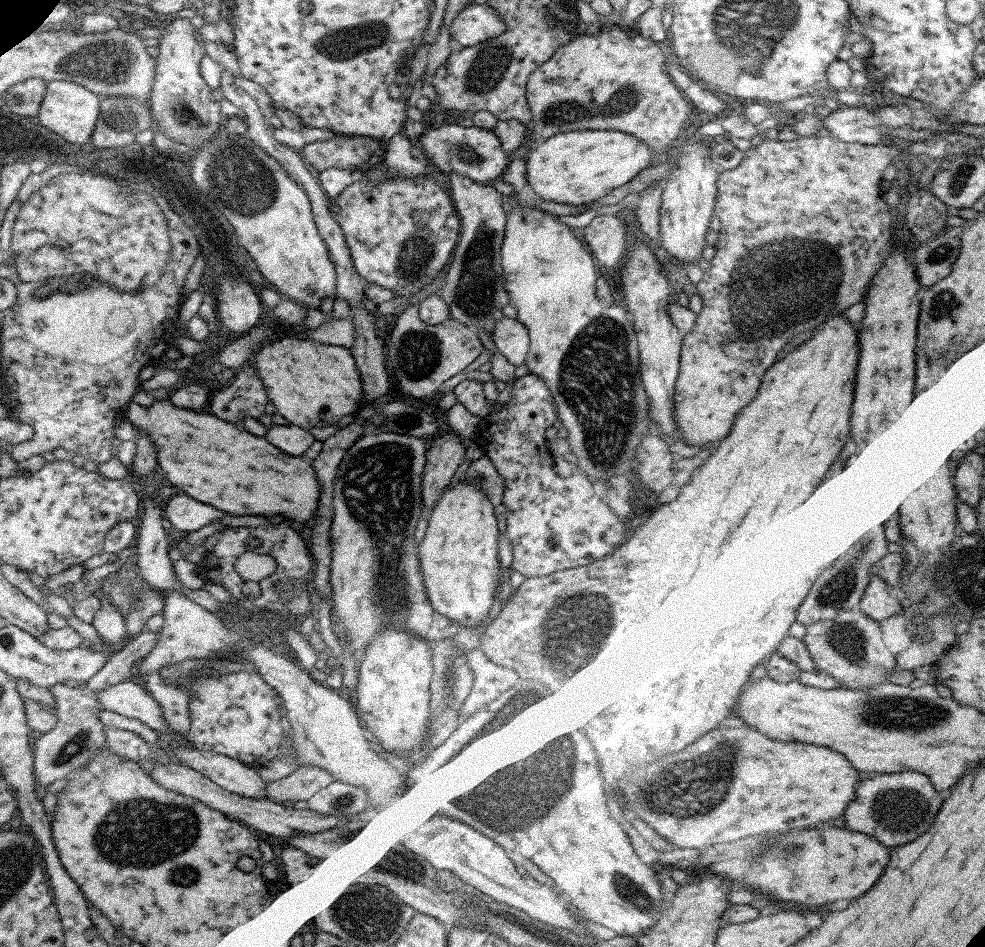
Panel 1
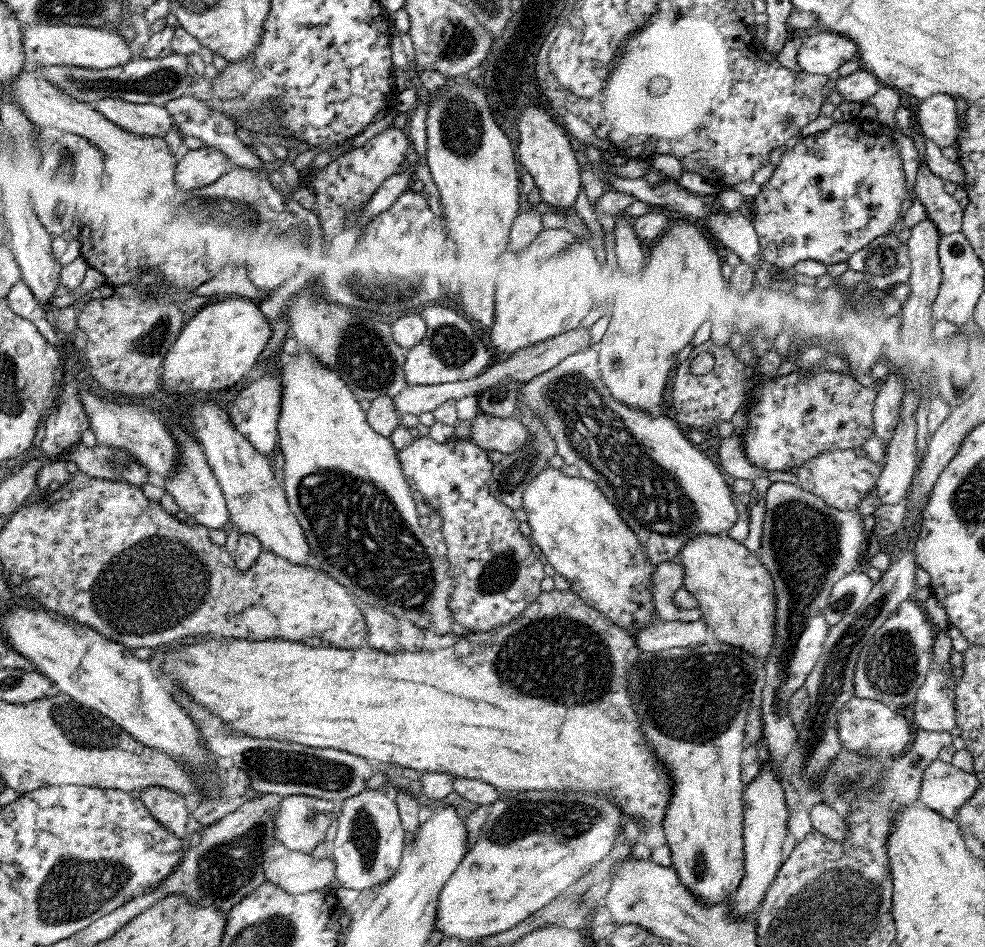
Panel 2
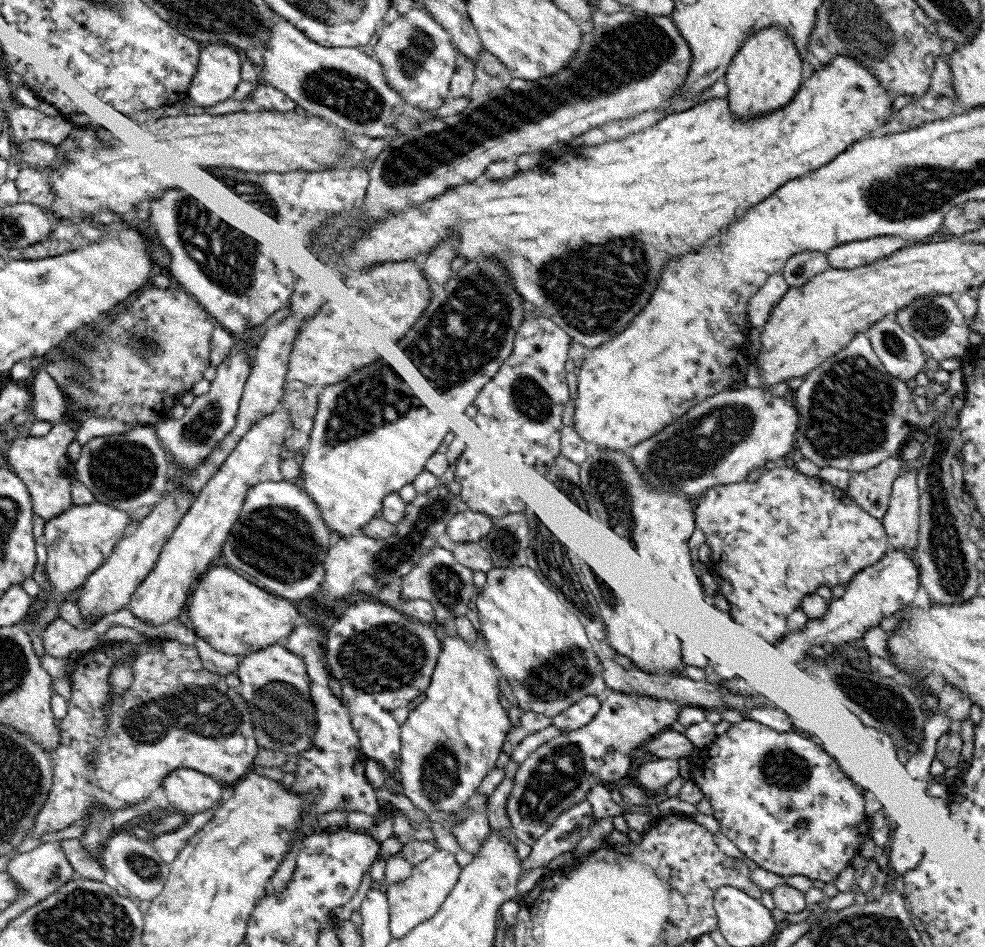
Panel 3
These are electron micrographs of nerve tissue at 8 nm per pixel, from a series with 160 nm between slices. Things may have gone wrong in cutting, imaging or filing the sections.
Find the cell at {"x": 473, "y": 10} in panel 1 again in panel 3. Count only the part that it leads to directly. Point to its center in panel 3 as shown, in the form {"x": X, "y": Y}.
{"x": 192, "y": 792}

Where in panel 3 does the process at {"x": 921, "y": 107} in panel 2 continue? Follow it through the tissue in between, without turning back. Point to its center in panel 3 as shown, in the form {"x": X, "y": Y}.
{"x": 904, "y": 849}

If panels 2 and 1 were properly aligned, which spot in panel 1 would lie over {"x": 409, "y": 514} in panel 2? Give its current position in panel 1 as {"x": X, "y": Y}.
{"x": 562, "y": 432}

